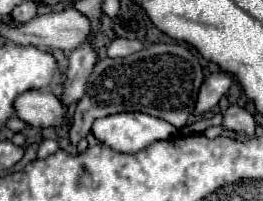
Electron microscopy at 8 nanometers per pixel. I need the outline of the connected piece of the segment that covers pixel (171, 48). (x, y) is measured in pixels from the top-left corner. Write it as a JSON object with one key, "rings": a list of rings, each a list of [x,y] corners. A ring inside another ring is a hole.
{"rings":[[[150,44],[146,50],[124,58],[100,60],[90,76],[86,98],[82,98],[74,110],[70,138],[76,144],[80,138],[88,136],[96,118],[118,112],[144,112],[170,122],[178,130],[184,130],[194,114],[202,80],[204,76],[198,56],[184,44]]]}

